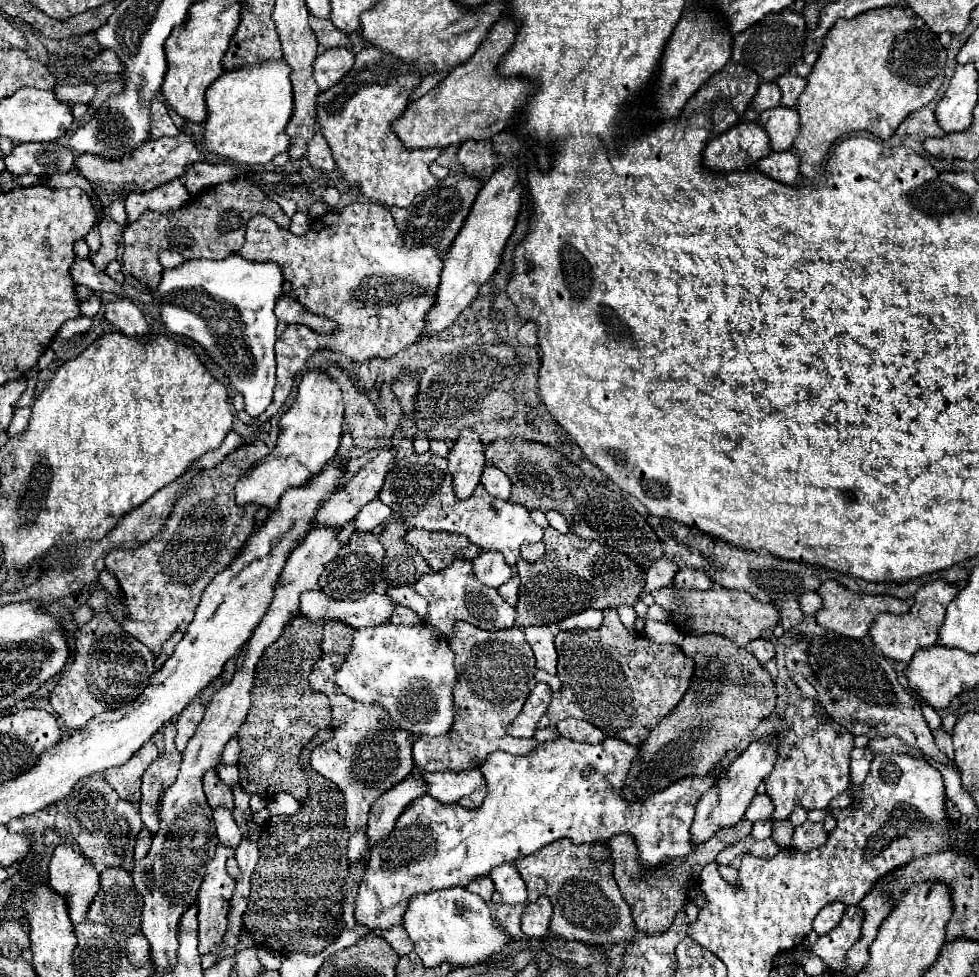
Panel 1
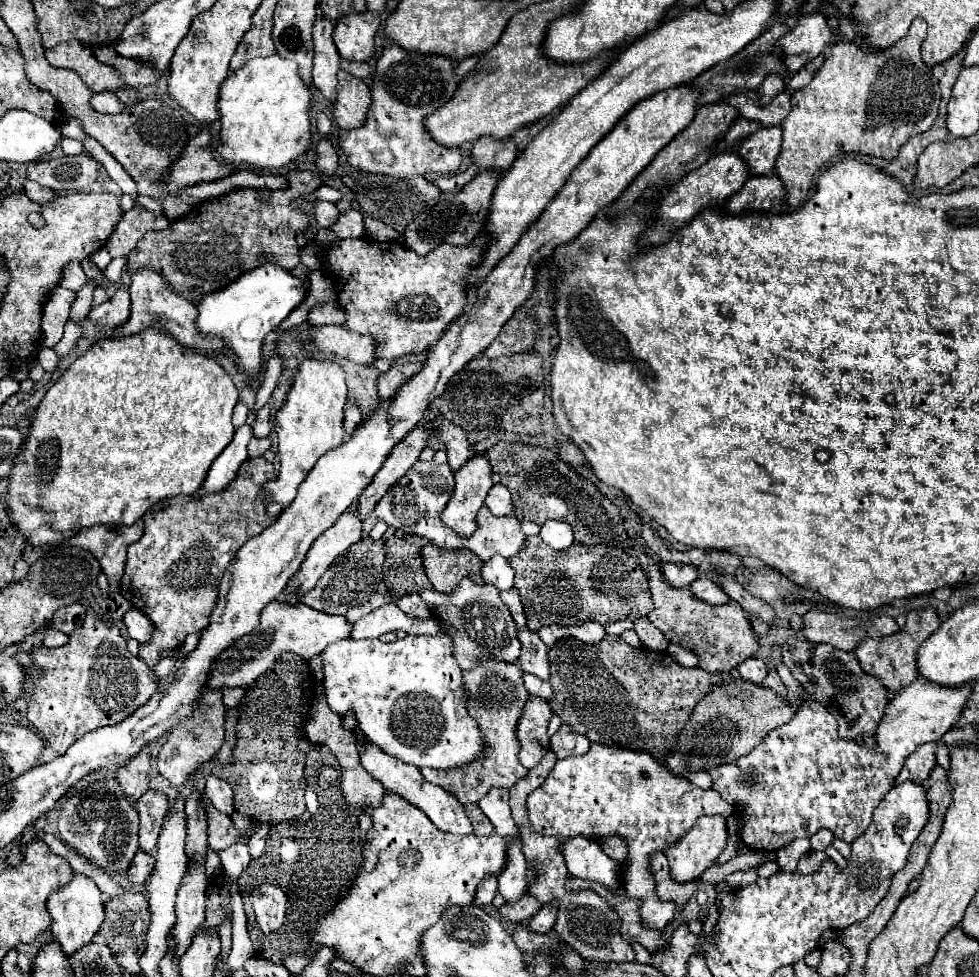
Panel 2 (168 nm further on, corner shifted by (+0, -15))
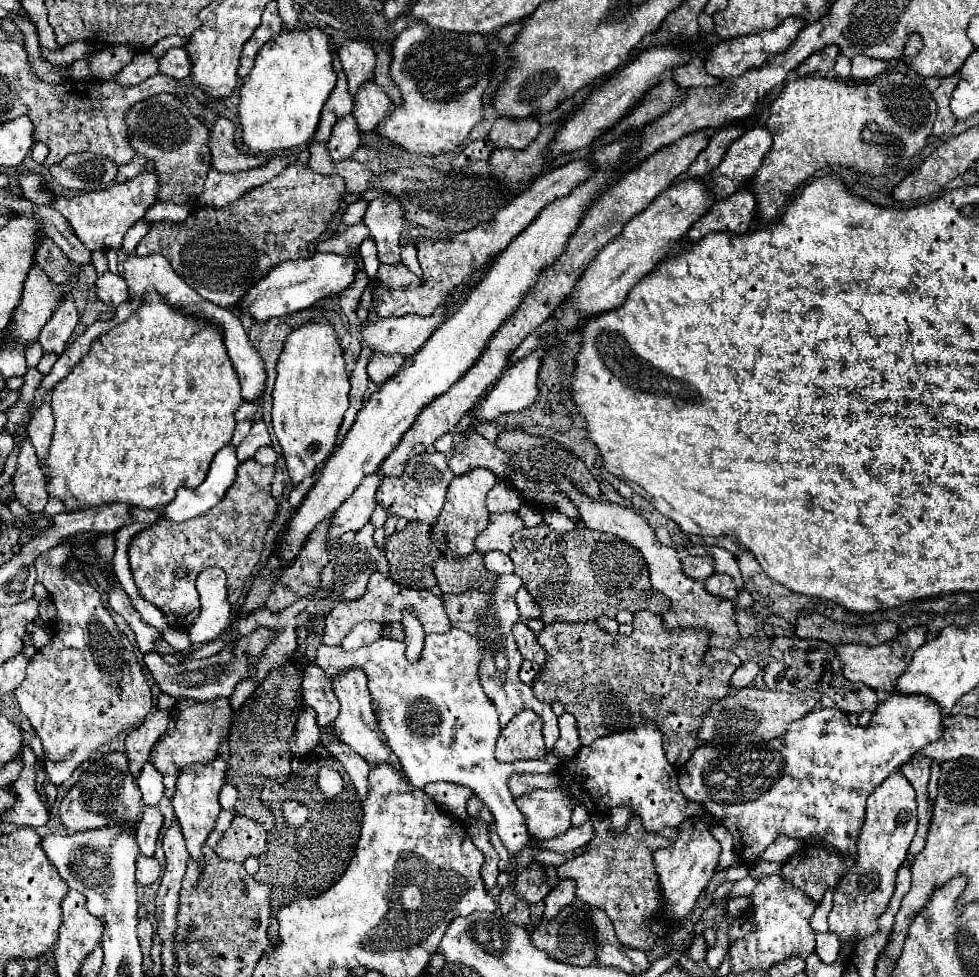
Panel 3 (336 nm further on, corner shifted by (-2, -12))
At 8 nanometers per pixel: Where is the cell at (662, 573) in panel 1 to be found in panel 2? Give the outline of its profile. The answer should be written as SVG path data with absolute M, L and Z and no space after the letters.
M662 563L664 577L670 585L674 587L684 587L690 585L694 579L698 579L698 569L692 565L682 565L682 563Z

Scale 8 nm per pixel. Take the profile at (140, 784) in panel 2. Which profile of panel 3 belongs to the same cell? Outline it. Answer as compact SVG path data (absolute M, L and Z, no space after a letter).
M156 710L156 714L152 718L148 718L138 728L128 732L126 756L128 756L128 766L130 766L130 772L134 778L140 776L140 770L142 770L144 762L148 760L154 742L160 738L160 734L166 732L168 720L170 720L170 714Z

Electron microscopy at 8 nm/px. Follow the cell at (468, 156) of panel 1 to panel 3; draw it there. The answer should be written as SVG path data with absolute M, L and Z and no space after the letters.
M496 118L488 138L494 148L514 148L524 150L540 134L540 124L536 118L524 118L518 122L508 122L506 118Z

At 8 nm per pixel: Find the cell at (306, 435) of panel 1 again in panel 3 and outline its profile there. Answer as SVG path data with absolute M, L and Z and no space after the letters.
M316 320L294 330L278 360L278 378L274 386L272 426L282 446L292 486L312 476L336 446L342 416L348 410L350 380L344 368L344 352L328 320Z

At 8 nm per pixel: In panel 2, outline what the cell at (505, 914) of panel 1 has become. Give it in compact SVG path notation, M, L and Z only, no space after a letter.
M526 891L518 901L514 901L514 903L504 903L504 905L500 907L500 915L502 915L502 919L506 919L506 921L510 921L510 923L524 923L524 921L530 919L532 915L536 915L540 907L542 907L540 901Z

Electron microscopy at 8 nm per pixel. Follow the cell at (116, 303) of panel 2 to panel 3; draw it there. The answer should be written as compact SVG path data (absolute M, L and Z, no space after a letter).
M104 252L92 254L92 264L98 270L98 282L96 282L98 298L110 308L118 308L120 304L124 304L124 300L128 300L126 280L122 276L118 276L118 274L110 272L106 254Z

